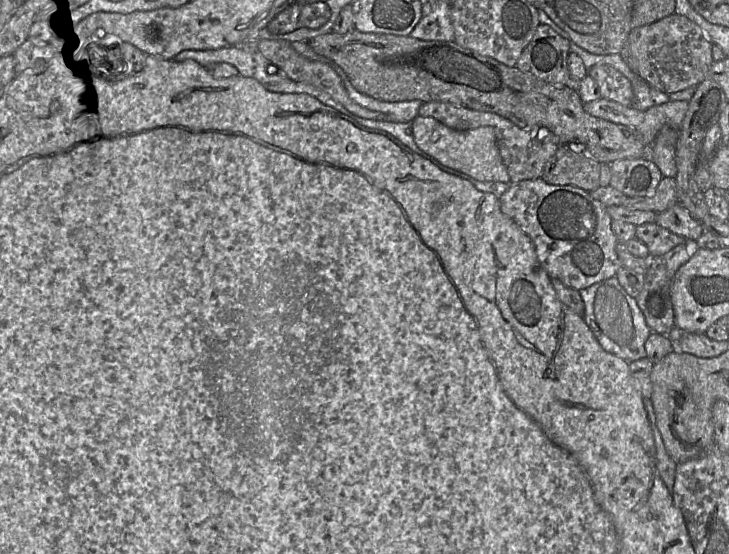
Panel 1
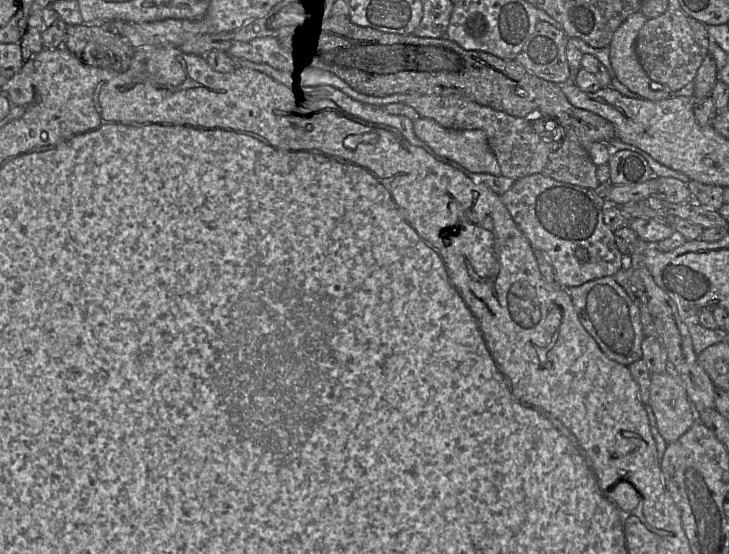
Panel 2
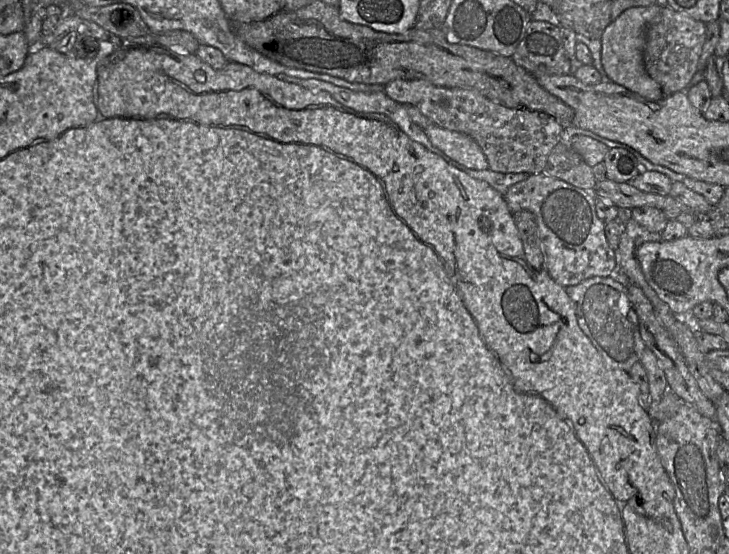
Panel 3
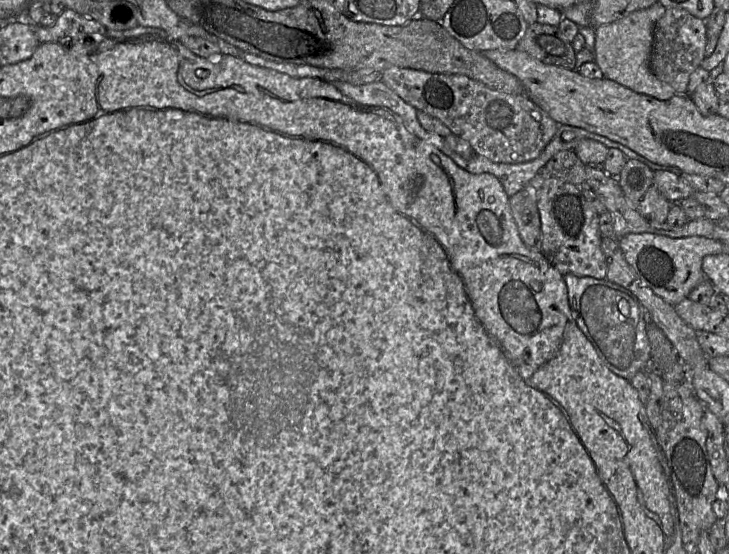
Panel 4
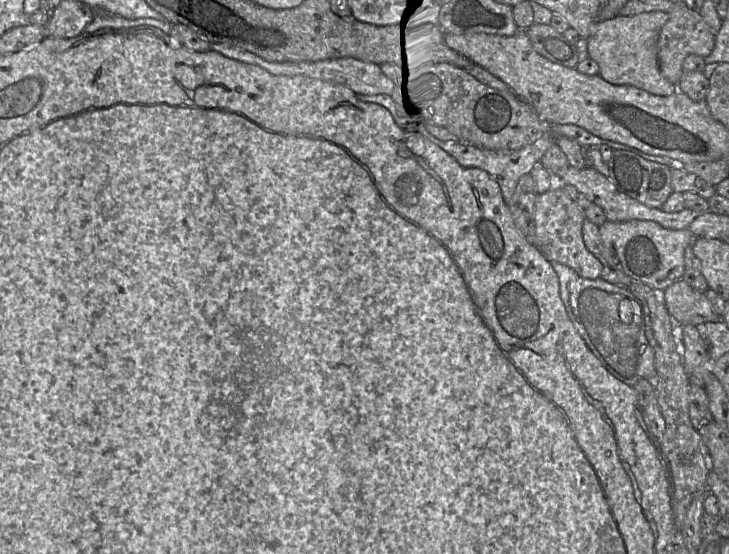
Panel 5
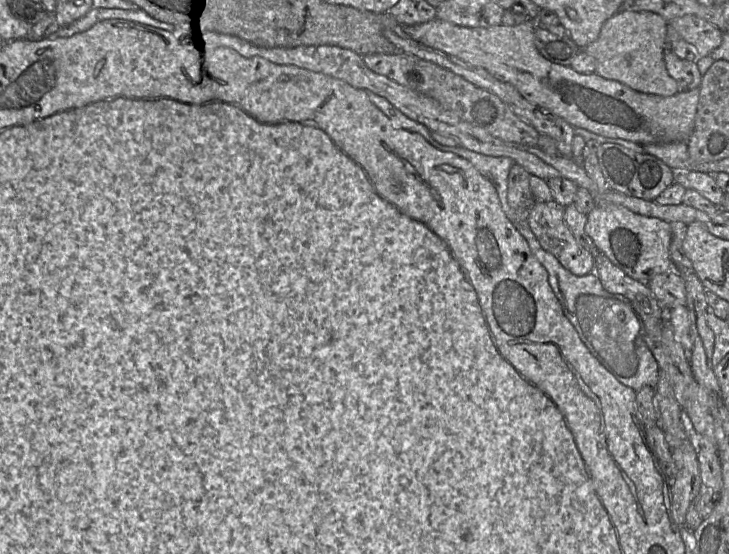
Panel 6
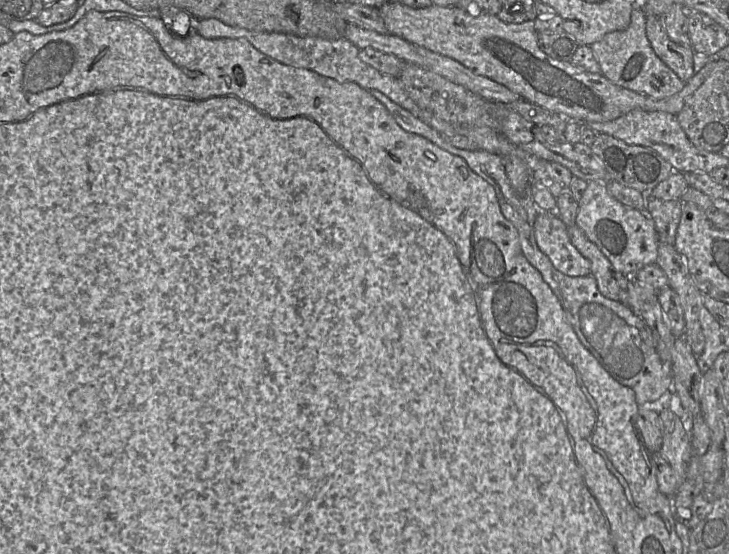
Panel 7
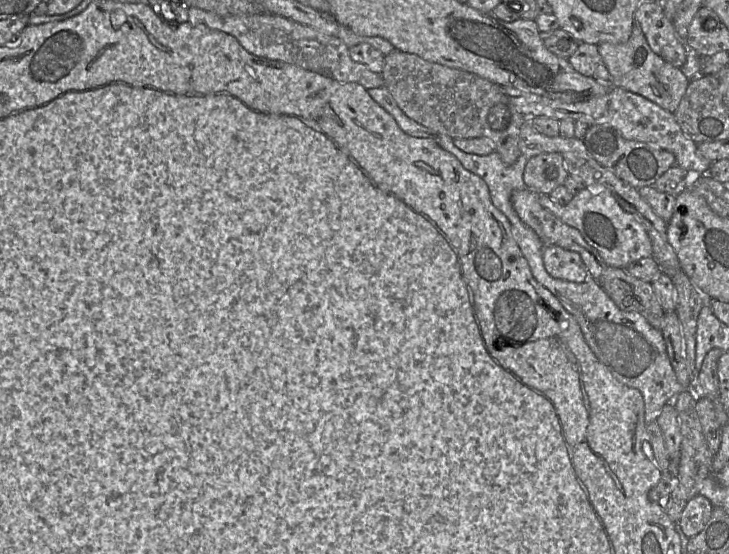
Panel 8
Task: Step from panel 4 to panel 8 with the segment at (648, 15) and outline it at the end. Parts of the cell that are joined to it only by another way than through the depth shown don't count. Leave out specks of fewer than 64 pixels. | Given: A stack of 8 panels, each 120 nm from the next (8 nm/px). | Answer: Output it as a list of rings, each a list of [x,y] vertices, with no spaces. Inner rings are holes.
[[[634,20],[632,34],[627,42],[598,44],[599,53],[611,75],[611,85],[639,94],[664,110],[675,113],[690,80],[677,68],[650,48],[639,24]]]

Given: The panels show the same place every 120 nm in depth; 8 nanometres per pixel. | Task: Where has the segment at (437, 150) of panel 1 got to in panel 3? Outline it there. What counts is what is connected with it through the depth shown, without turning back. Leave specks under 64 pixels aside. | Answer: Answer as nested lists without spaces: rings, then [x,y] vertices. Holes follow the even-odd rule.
[[[430,125],[424,131],[432,145],[444,152],[454,166],[461,164],[474,170],[489,168],[488,161],[479,144],[466,134],[437,125]]]

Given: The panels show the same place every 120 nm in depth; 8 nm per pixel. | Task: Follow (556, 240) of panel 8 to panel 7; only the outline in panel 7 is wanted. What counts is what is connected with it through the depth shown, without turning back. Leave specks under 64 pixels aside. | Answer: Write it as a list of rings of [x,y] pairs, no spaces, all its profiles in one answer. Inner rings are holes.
[[[567,227],[571,243],[591,263],[591,275],[596,279],[600,293],[629,307],[628,285],[632,278],[617,272],[599,248],[577,227]]]

